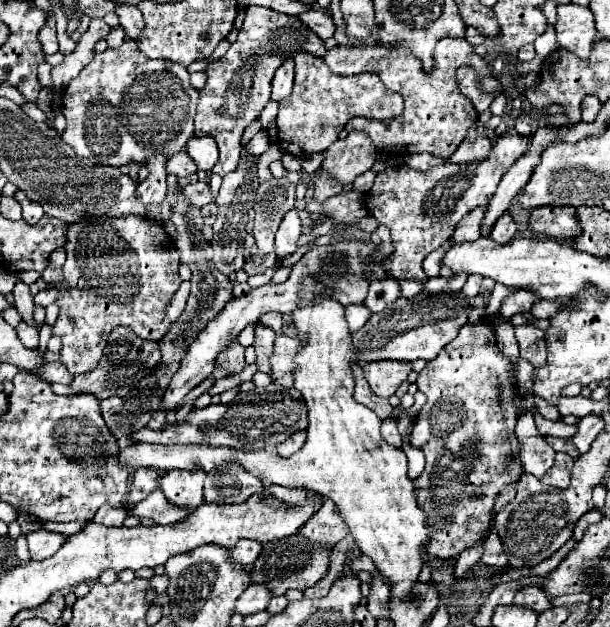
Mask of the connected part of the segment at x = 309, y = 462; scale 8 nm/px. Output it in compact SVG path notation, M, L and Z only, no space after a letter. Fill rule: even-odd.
M324 299L318 305L294 311L292 317L298 337L306 339L306 345L300 347L294 361L294 387L308 405L308 437L298 453L292 457L278 457L278 453L272 453L270 449L244 451L224 445L134 443L120 451L122 463L130 469L202 469L210 473L216 467L234 461L254 477L264 479L266 485L272 483L292 489L306 485L336 503L338 513L346 521L362 555L368 555L380 575L388 579L392 595L406 599L418 585L418 575L424 565L422 553L434 531L434 527L428 525L424 509L416 501L414 479L408 477L406 453L382 439L380 417L354 399L350 363L360 359L350 347L352 333L344 319L344 307L334 299Z

